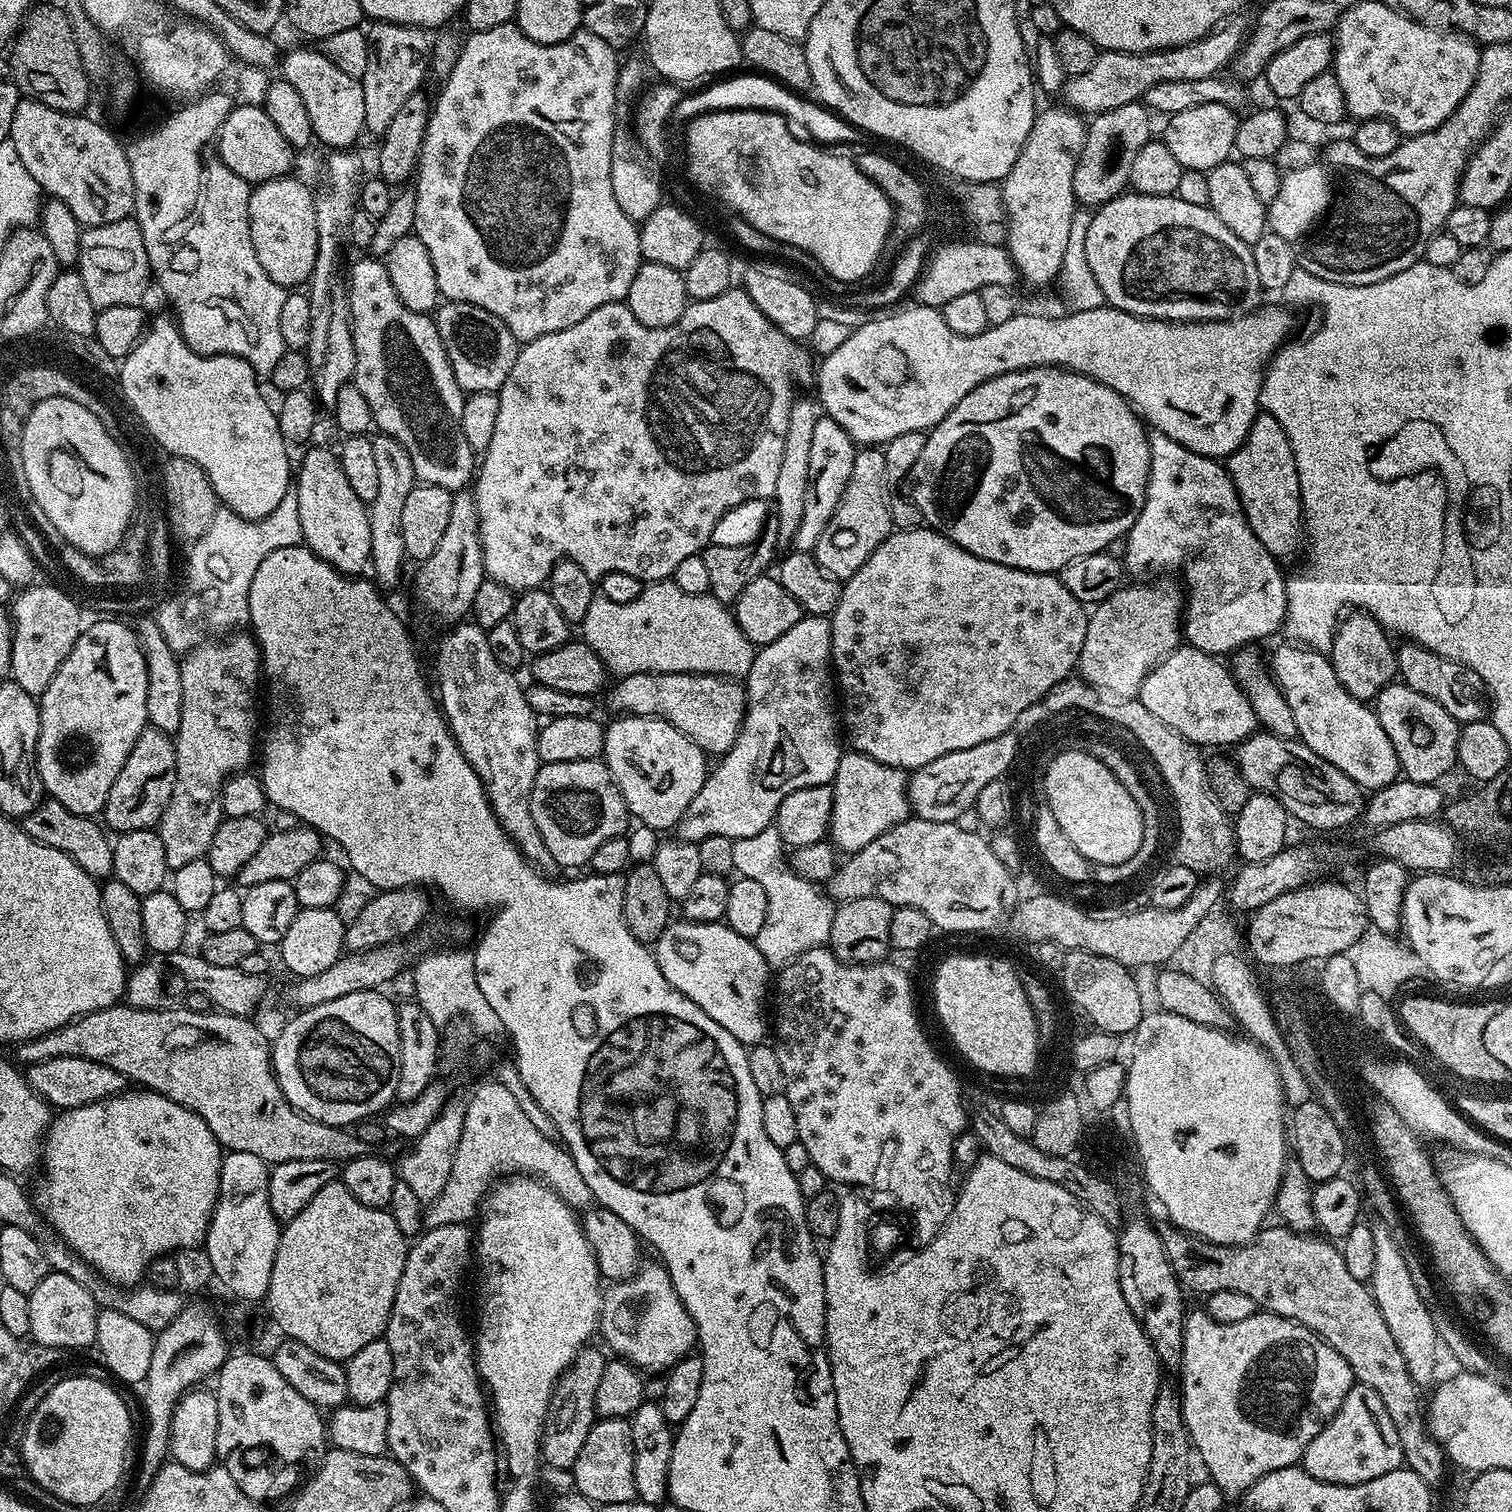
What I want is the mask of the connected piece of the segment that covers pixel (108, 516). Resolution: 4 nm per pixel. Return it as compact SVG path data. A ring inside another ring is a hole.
M48 396L46 402L38 402L38 406L23 417L22 424L24 428L19 429L22 466L35 501L71 546L92 557L113 551L128 532L138 495L138 481L132 472L130 456L124 453L125 445L115 441L86 406L61 396Z

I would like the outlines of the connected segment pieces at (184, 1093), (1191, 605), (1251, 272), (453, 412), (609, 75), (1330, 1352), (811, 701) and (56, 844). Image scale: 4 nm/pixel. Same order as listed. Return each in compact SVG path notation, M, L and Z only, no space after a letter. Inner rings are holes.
M127 1006L103 1008L89 1016L73 1020L64 1028L47 1032L36 1040L17 1044L14 1052L17 1056L15 1059L24 1066L59 1056L90 1058L90 1062L102 1062L102 1066L118 1070L118 1074L122 1074L125 1081L132 1083L133 1080L136 1083L133 1085L162 1094L178 1102L178 1106L186 1106L199 1114L202 1122L210 1126L221 1149L254 1154L269 1166L295 1160L347 1162L359 1156L367 1156L370 1152L370 1146L362 1142L362 1138L358 1138L355 1131L344 1126L311 1120L294 1106L290 1106L278 1086L276 1072L272 1069L270 1042L256 1029L251 1019L242 1016L228 1016L219 1010L192 1012L183 1006L162 1010L142 1010Z
M1153 431L1148 438L1150 446L1150 454L1152 461L1150 462L1150 474L1148 475L1148 489L1146 490L1146 502L1142 506L1142 514L1138 514L1138 518L1134 522L1132 529L1128 531L1124 544L1124 556L1122 555L1122 563L1129 577L1135 578L1137 581L1144 582L1149 578L1160 578L1163 572L1176 572L1181 568L1184 571L1184 584L1186 589L1186 607L1182 613L1182 636L1191 647L1202 650L1206 654L1217 658L1223 657L1225 654L1231 654L1238 648L1246 648L1255 645L1256 640L1264 640L1267 636L1272 636L1277 631L1283 629L1285 619L1288 615L1288 599L1286 598L1285 573L1280 573L1277 557L1271 556L1266 550L1266 546L1262 546L1262 542L1258 542L1258 538L1254 538L1254 530L1250 530L1246 514L1240 505L1240 499L1236 493L1234 482L1228 476L1227 467L1219 459L1211 456L1199 456L1191 452L1186 446L1182 446L1178 442L1174 442L1174 438L1170 438L1166 434Z
M1129 191L1115 196L1092 212L1090 230L1086 230L1086 262L1090 262L1098 286L1102 286L1105 301L1147 320L1234 320L1255 313L1262 304L1262 287L1252 247L1237 238L1211 208L1182 202L1174 194L1143 196Z
M367 259L353 262L346 283L348 317L352 320L356 351L354 382L370 406L373 425L383 435L395 436L402 446L406 446L417 481L442 486L455 494L469 487L478 468L477 453L472 451L470 442L466 442L466 434L462 434L462 406L466 393L454 378L435 319L429 313L415 312L404 305L402 298L398 298L398 290L390 286L390 274L386 274L383 259Z
M515 23L494 26L494 30L473 32L467 38L469 40L465 39L461 43L458 62L450 70L448 76L443 77L441 84L444 85L441 86L436 100L434 96L434 103L431 105L428 113L428 125L426 126L426 134L422 142L422 150L420 151L420 163L416 165L414 173L416 201L414 202L414 226L412 230L422 242L422 246L426 246L426 250L430 254L430 262L434 262L434 274L438 277L438 290L445 301L461 300L462 302L470 302L474 306L482 306L482 310L494 314L494 318L501 320L510 330L510 334L514 334L514 338L518 342L527 342L534 338L542 338L546 334L554 334L558 330L566 330L566 326L574 326L577 322L582 322L582 318L586 318L586 314L594 314L594 310L598 310L602 306L627 301L630 282L634 282L634 274L638 274L640 269L642 263L640 255L640 229L637 221L626 218L626 214L622 214L622 209L618 207L618 202L614 198L614 186L610 186L610 166L612 165L613 157L612 138L617 131L616 72L619 70L622 60L621 57L616 57L619 56L617 49L612 48L610 42L602 42L602 38L598 38L594 34L583 30L576 32L570 38L566 38L557 44L534 42L530 38L526 38L522 34L522 30L516 27Z
M1257 1310L1250 1318L1243 1322L1214 1322L1207 1311L1200 1312L1189 1311L1184 1318L1184 1346L1182 1348L1182 1362L1178 1366L1178 1372L1184 1375L1184 1384L1182 1383L1182 1399L1184 1402L1184 1421L1188 1436L1192 1440L1192 1445L1198 1450L1198 1454L1204 1463L1203 1471L1208 1472L1207 1479L1211 1483L1218 1485L1221 1492L1228 1498L1239 1498L1248 1491L1254 1482L1258 1482L1266 1474L1274 1470L1291 1468L1301 1463L1306 1446L1314 1442L1314 1438L1324 1427L1334 1418L1334 1414L1342 1406L1346 1394L1354 1387L1354 1377L1352 1367L1318 1334L1314 1334L1306 1326L1302 1326L1297 1320L1282 1318L1272 1312Z
M805 615L794 626L790 626L790 630L786 630L786 634L782 634L782 638L774 638L774 642L763 645L757 651L754 662L750 666L746 677L746 703L744 705L744 725L740 727L738 738L734 742L734 746L730 751L725 752L719 757L720 764L709 771L708 776L704 780L702 790L698 790L698 794L694 798L694 802L690 802L690 806L686 806L686 814L682 814L682 818L674 829L675 835L681 840L689 840L691 844L699 844L702 838L710 838L711 836L721 836L722 838L730 838L731 840L741 840L742 838L754 838L754 834L762 834L762 830L773 827L776 811L782 802L782 798L786 798L786 794L794 794L794 790L802 790L806 786L818 786L819 784L832 784L836 779L836 771L838 770L838 762L842 755L842 747L840 748L840 740L842 744L842 736L838 731L838 708L832 705L832 696L834 700L834 669L832 667L832 621L826 616L809 616Z
M46 798L34 810L30 810L30 814L22 817L22 827L27 836L34 838L34 842L42 842L42 846L62 850L62 854L82 866L82 870L86 870L86 874L90 874L93 880L103 882L112 876L113 841L99 819L79 816L74 814L74 810L66 810L62 802Z

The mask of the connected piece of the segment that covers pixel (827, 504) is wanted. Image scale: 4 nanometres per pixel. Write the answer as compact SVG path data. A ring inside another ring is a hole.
M826 414L821 415L818 426L814 426L814 439L810 445L810 478L808 479L806 507L802 513L802 522L799 523L798 530L792 536L791 547L795 551L812 552L818 538L822 538L822 530L826 530L846 490L846 482L850 482L857 451L858 445L850 438L850 434L846 434L846 430L842 430L842 426Z

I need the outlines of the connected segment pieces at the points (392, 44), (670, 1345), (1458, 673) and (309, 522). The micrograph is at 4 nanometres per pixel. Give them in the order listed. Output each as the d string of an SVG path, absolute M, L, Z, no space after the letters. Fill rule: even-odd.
M385 20L375 21L367 29L368 61L366 74L360 81L362 94L366 98L365 129L376 138L383 136L386 126L394 119L394 113L406 103L410 94L421 91L420 83L430 72L432 40L425 29L413 24L395 24Z
M645 1263L637 1268L636 1272L628 1280L613 1283L612 1288L603 1293L600 1306L599 1335L604 1335L604 1340L613 1348L619 1359L628 1361L629 1364L640 1369L644 1374L664 1374L669 1368L683 1360L697 1347L696 1324L682 1298L678 1298L678 1290L674 1290L674 1282L670 1282L670 1274L664 1269L663 1263Z
M1404 642L1401 645L1396 648L1396 671L1402 683L1410 686L1410 690L1418 690L1418 694L1426 694L1426 698L1438 702L1438 706L1442 706L1442 710L1446 710L1446 714L1450 714L1450 718L1454 718L1456 723L1461 726L1470 722L1478 722L1489 715L1490 697L1482 678L1478 678L1478 674L1474 674L1474 670L1470 670L1464 664L1459 664L1457 660L1451 660L1436 652L1431 652L1420 644Z
M309 447L294 476L298 498L298 522L302 522L303 543L314 555L334 566L345 576L356 576L370 564L370 522L368 505L354 494L346 474L342 474L340 457L328 448Z

